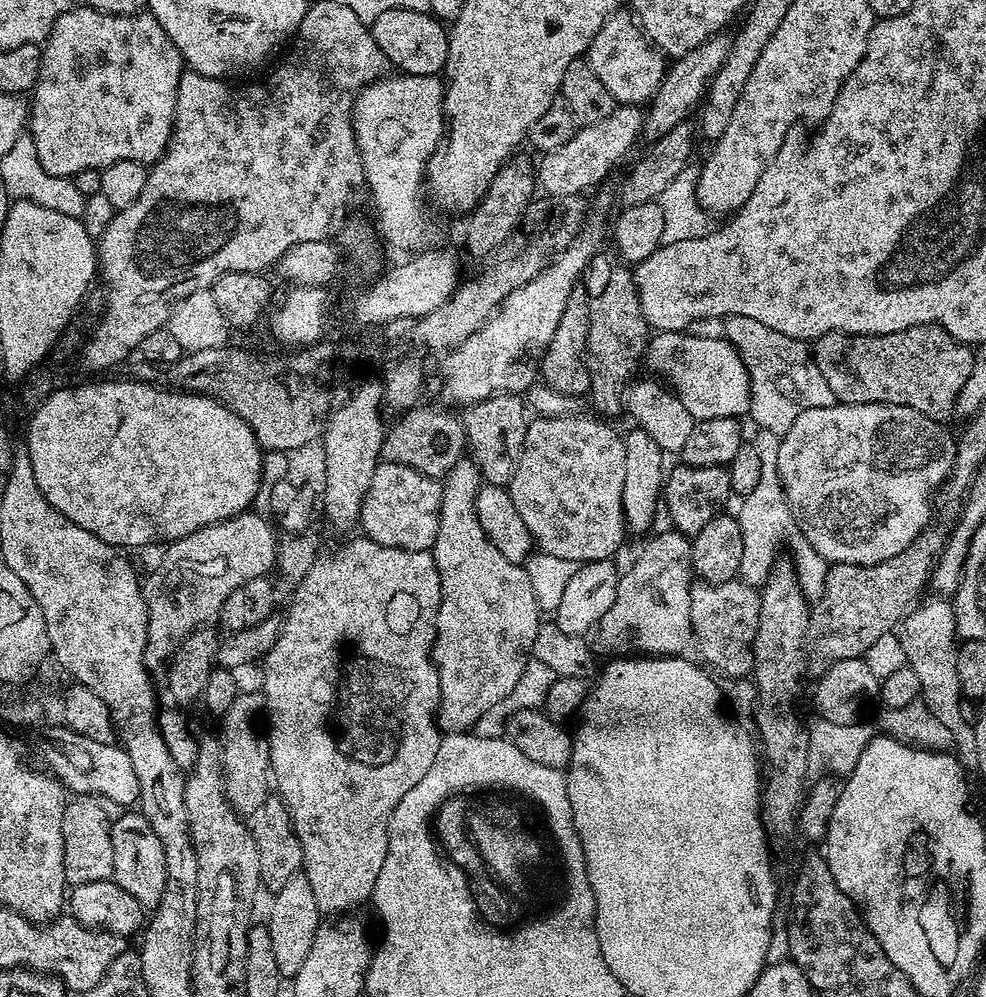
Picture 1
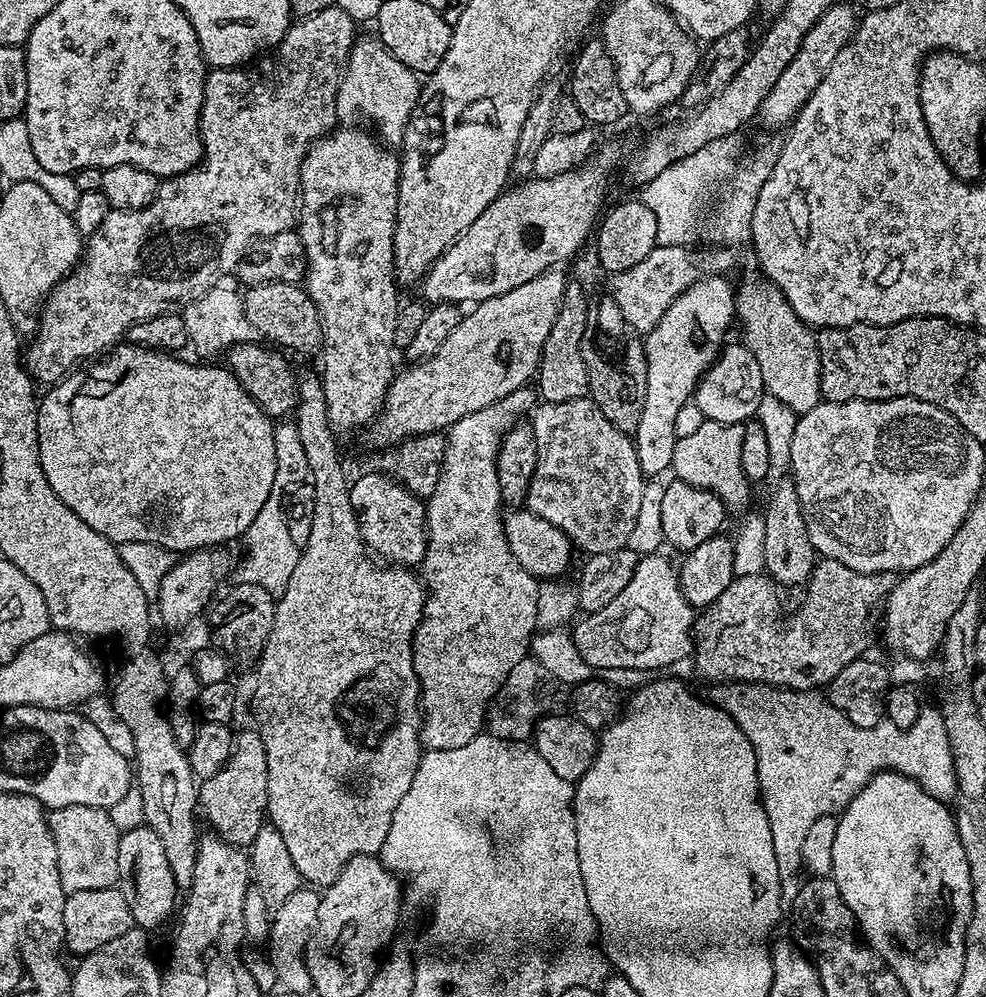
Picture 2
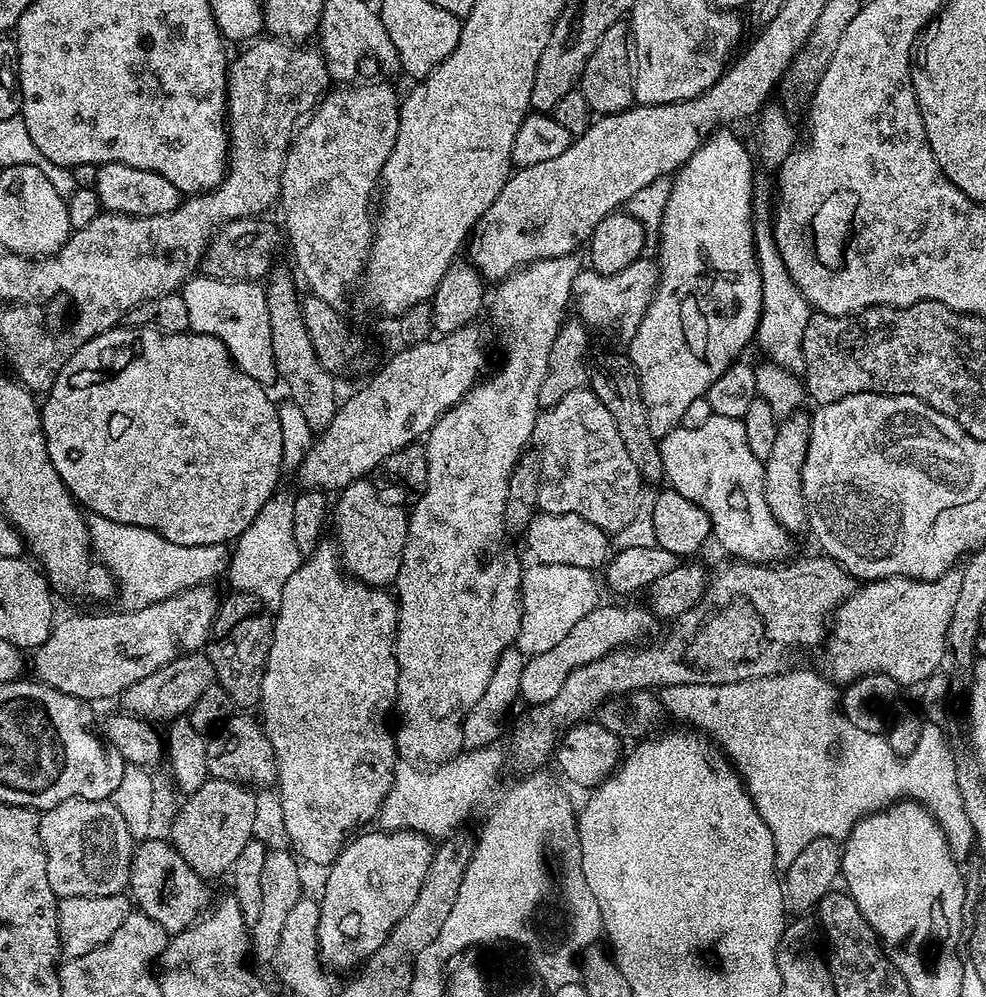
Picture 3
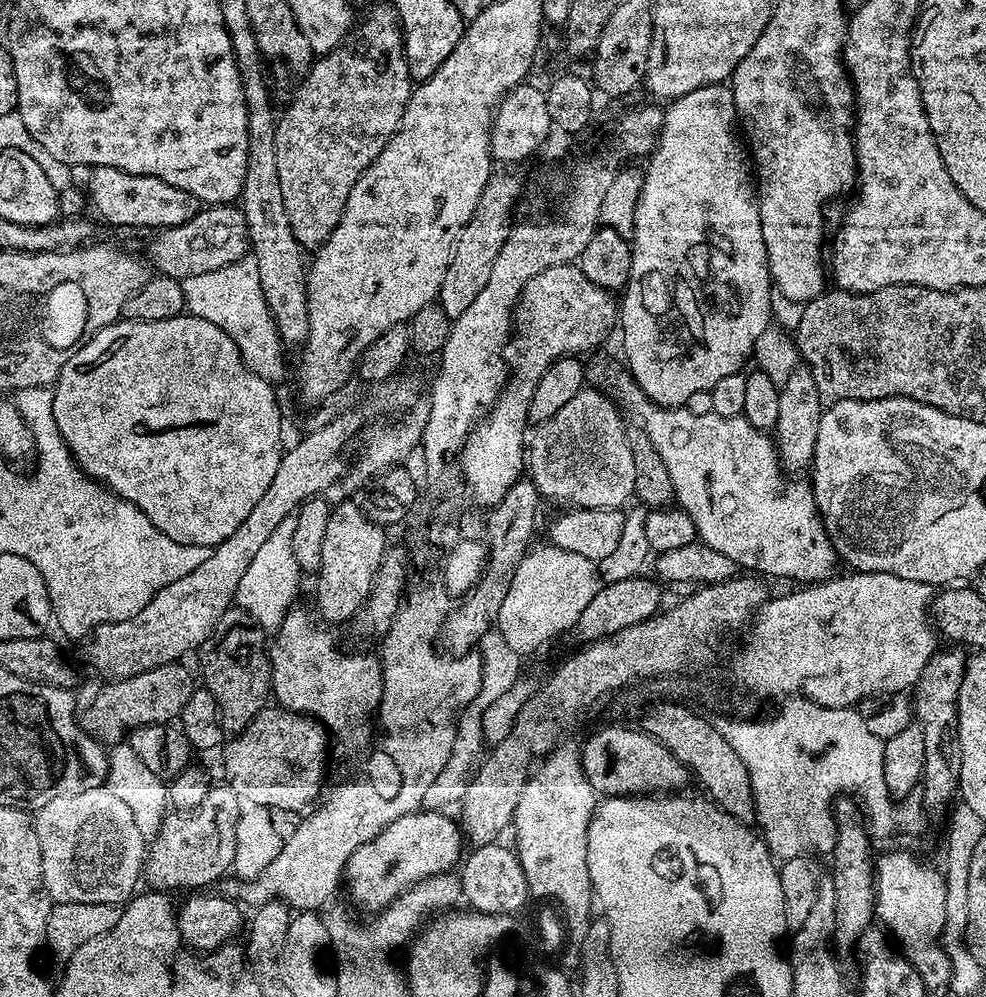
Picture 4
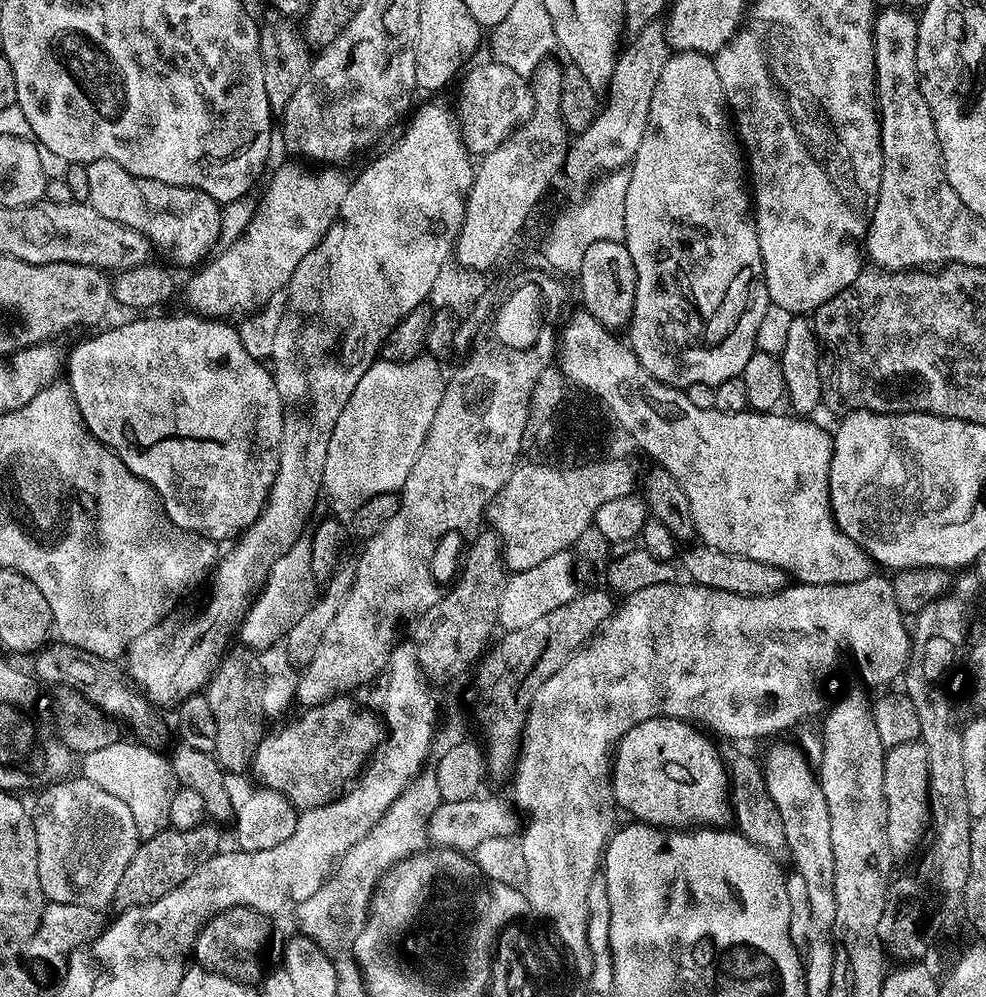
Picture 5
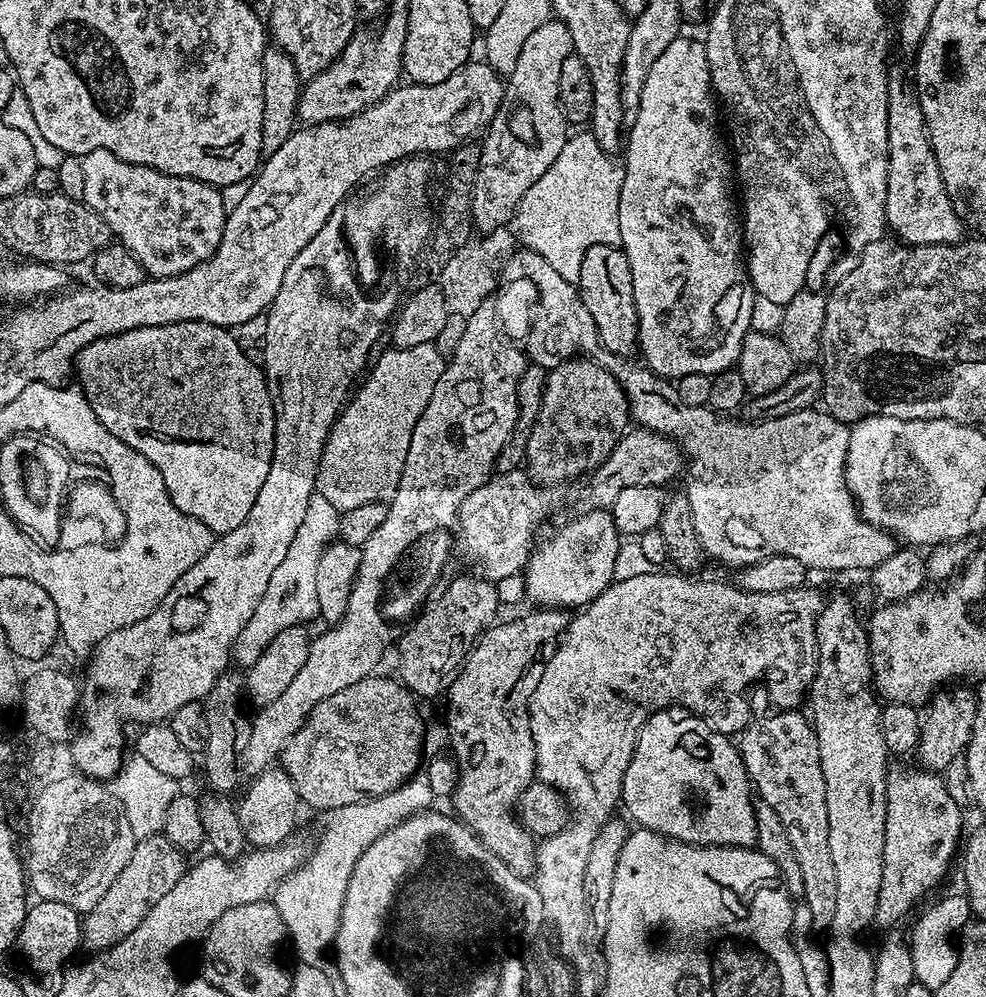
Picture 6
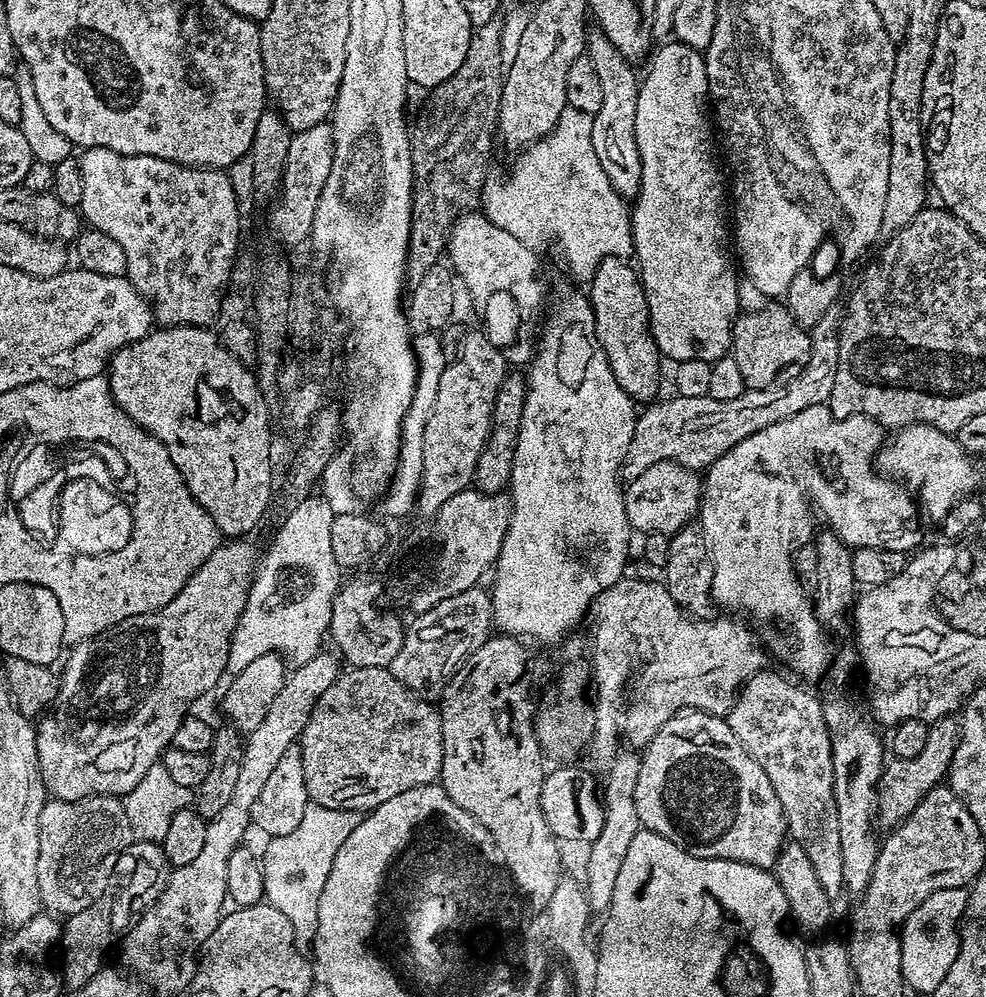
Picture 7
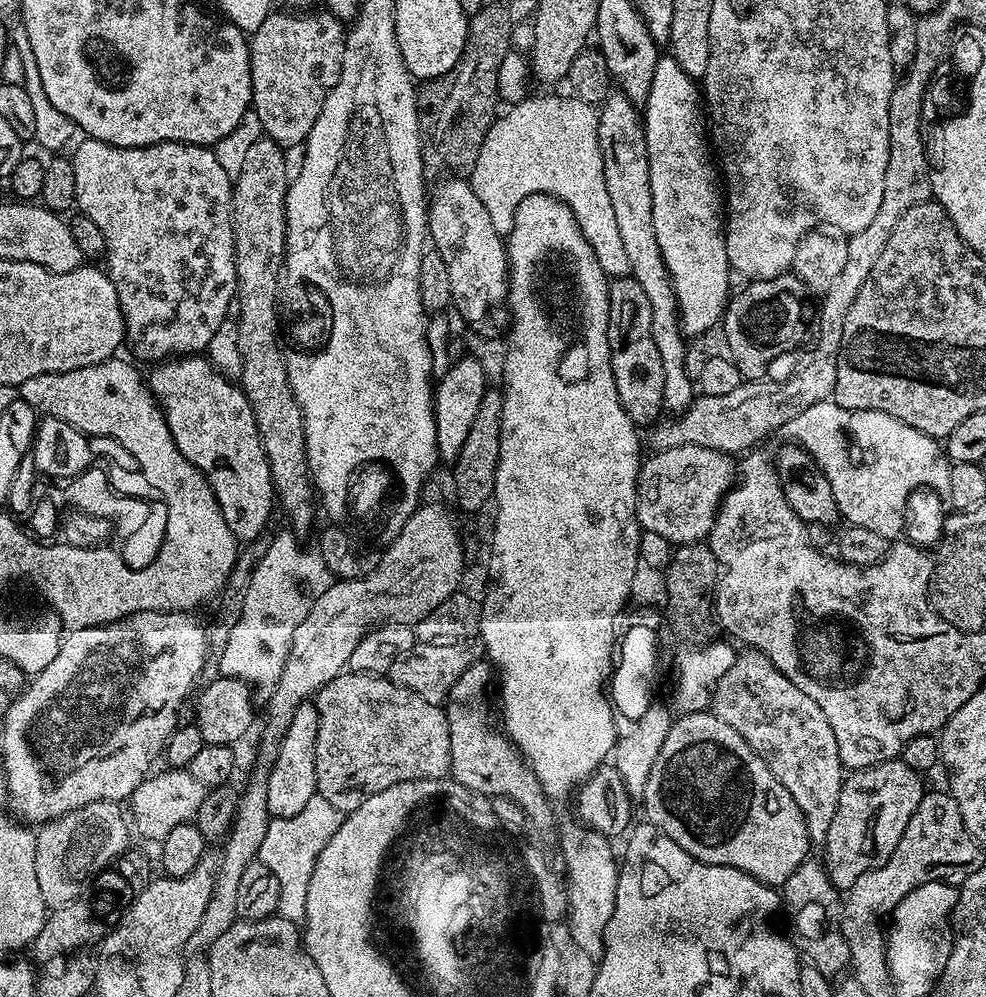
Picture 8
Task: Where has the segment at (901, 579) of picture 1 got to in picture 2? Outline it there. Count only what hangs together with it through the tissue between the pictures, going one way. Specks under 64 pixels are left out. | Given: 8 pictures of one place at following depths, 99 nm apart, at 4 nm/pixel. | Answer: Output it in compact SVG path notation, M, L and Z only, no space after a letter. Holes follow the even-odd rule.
M821 559L816 567L812 569L812 578L806 585L808 593L804 596L804 601L800 604L796 616L792 616L788 620L788 628L780 625L780 600L776 597L778 593L777 585L771 576L767 574L750 574L749 576L737 576L730 582L730 586L726 586L726 590L722 590L722 594L718 594L718 598L710 607L703 609L698 616L698 635L694 640L694 661L696 660L696 668L708 680L716 680L717 685L723 686L729 682L734 684L770 684L774 688L792 688L796 692L810 692L813 690L823 689L832 683L832 679L838 674L842 674L842 670L846 670L846 666L850 666L850 662L861 659L865 655L864 652L872 644L872 619L877 619L878 613L881 611L882 605L887 600L890 590L895 586L897 577L891 572L859 572L858 570L850 570L850 566L846 566L842 562L834 562L833 560Z

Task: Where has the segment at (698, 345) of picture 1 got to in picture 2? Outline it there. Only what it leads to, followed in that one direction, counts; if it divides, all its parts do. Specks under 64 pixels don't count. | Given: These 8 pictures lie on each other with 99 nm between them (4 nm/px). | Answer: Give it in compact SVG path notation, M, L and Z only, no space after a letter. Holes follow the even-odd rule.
M743 342L729 343L721 351L719 358L708 368L708 373L696 385L694 402L702 410L705 420L723 424L744 424L753 419L766 395L761 367L757 359Z

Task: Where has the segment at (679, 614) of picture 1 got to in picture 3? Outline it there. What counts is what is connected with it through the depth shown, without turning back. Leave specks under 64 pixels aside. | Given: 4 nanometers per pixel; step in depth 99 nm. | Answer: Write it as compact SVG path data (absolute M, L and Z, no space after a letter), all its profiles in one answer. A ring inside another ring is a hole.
M616 602L620 604L608 604L605 606L597 606L590 610L590 614L586 614L584 618L579 619L577 623L570 629L570 634L563 638L553 649L546 650L545 653L529 655L525 659L522 666L522 682L520 683L521 701L525 700L525 705L535 706L550 702L550 698L558 698L558 690L562 690L562 686L566 683L566 678L576 668L586 666L590 662L598 662L598 658L602 658L608 652L616 652L619 648L639 645L647 636L655 637L656 624L658 625L657 617L653 616L647 607L627 608L627 603Z

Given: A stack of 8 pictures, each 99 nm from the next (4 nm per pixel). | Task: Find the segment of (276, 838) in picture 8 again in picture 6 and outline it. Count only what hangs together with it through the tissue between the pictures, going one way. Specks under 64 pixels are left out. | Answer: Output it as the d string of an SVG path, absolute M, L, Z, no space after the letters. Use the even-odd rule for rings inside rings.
M417 774L406 784L401 784L390 794L379 796L373 800L363 800L357 804L347 804L341 808L330 808L323 813L324 833L320 836L320 841L316 844L316 849L311 849L310 855L304 863L291 872L276 888L274 893L274 903L278 914L282 914L284 931L287 939L292 940L292 948L296 951L296 960L308 966L318 966L324 968L324 951L333 947L336 931L340 925L340 911L346 898L346 886L358 858L364 851L374 843L379 836L386 834L394 826L398 826L408 816L413 816L415 812L423 812L433 807L434 795L431 792L430 782L424 774Z

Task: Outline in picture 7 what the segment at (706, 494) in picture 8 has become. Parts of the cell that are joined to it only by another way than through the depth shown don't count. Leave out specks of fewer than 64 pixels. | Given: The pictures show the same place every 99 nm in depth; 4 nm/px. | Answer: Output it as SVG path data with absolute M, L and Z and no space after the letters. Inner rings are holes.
M660 461L639 474L638 478L627 481L624 505L628 525L640 534L657 532L671 538L699 513L701 495L702 480L695 471L674 461Z

